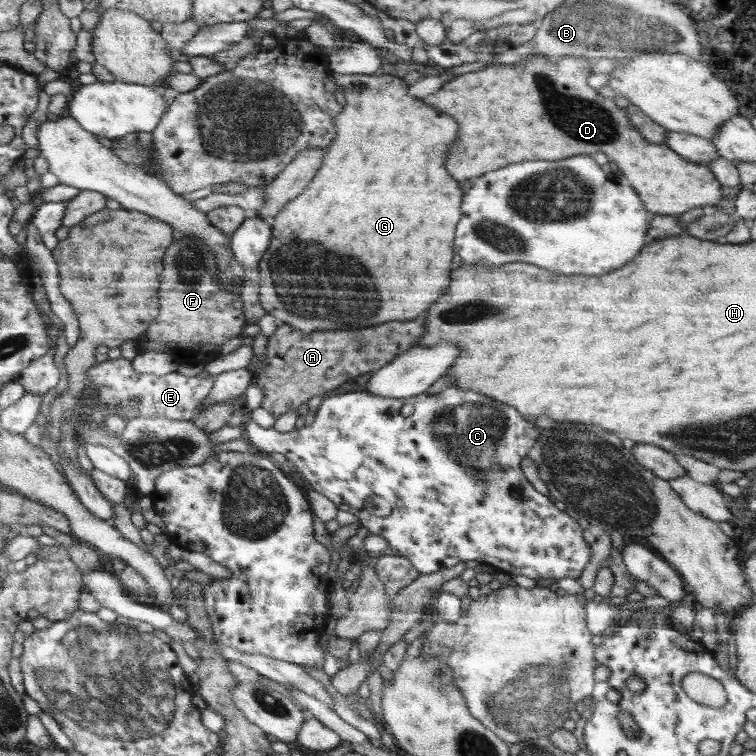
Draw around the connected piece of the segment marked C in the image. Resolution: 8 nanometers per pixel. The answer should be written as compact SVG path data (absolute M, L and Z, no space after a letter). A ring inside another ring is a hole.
M450 386L444 392L438 394L420 393L416 396L408 396L404 401L398 398L388 398L388 396L374 396L366 390L349 391L346 393L333 392L329 393L321 401L321 404L316 411L314 422L302 428L295 428L290 432L280 433L274 427L260 427L253 419L250 418L247 412L247 419L242 424L241 439L250 442L252 447L264 454L272 452L280 452L284 454L287 460L291 461L297 472L302 473L302 476L308 480L308 484L322 496L326 496L334 502L338 510L344 510L354 514L360 524L364 528L368 528L370 533L382 536L388 540L390 548L396 550L400 556L411 561L420 574L430 574L444 569L455 567L460 563L474 564L485 563L486 565L495 566L497 569L512 574L522 574L539 582L539 578L575 578L578 579L582 574L584 567L590 561L590 548L588 544L582 540L582 528L578 526L578 522L574 522L572 517L562 510L558 510L558 506L554 506L544 493L537 490L531 481L524 476L522 461L528 457L528 452L536 444L540 430L530 424L528 420L524 420L512 406L500 404L492 398L486 398L482 394L470 392L470 390L458 390L454 386ZM368 496L382 496L392 507L392 512L389 516L378 517L372 515L364 508L364 502Z

